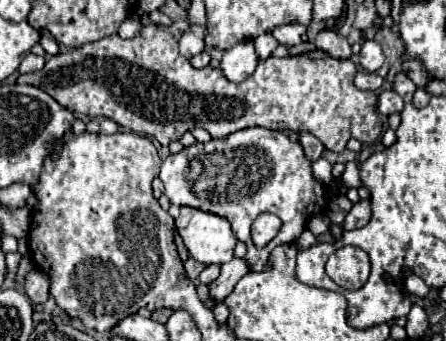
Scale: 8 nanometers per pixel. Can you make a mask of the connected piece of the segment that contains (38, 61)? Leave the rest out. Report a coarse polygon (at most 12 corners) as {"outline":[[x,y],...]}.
{"outline":[[36,54],[28,56],[20,62],[18,72],[40,70],[44,66],[44,58]]}

